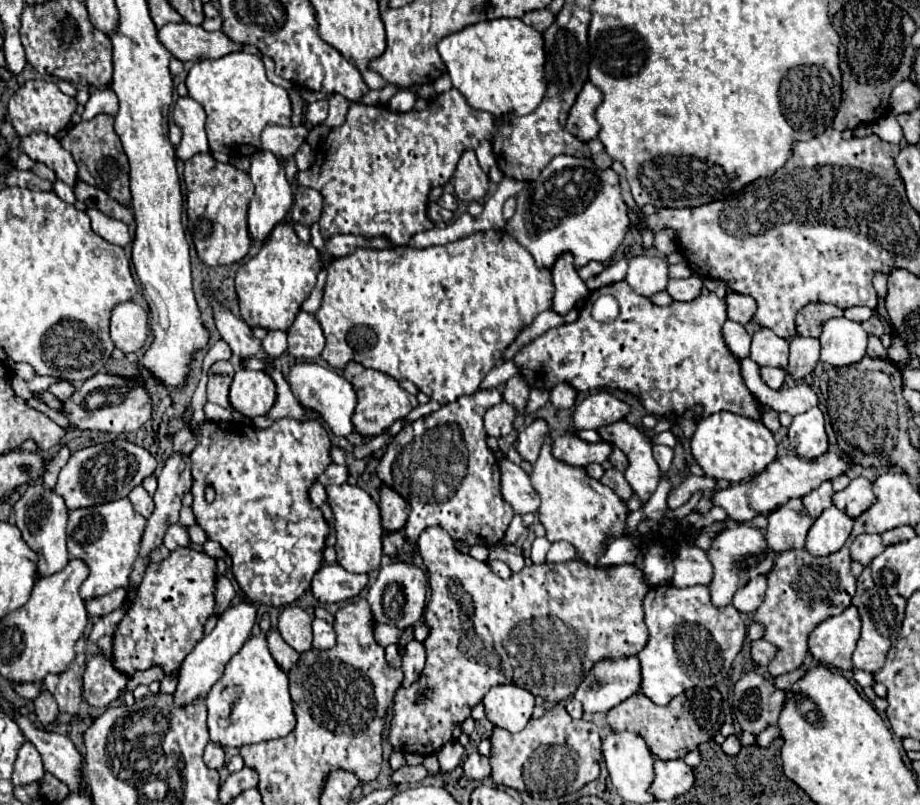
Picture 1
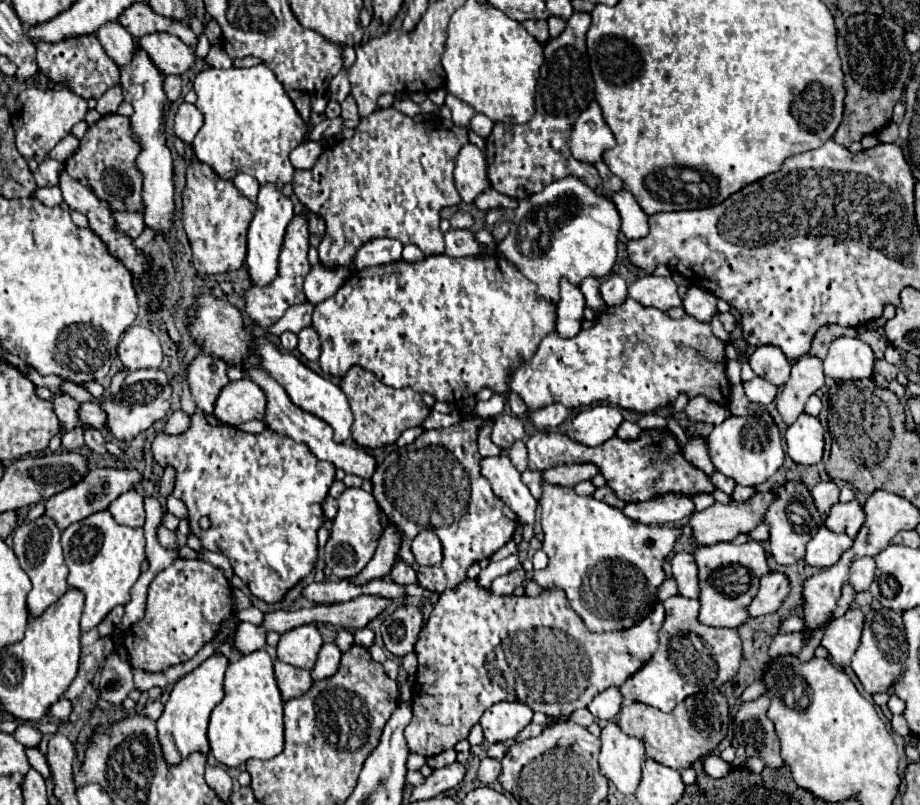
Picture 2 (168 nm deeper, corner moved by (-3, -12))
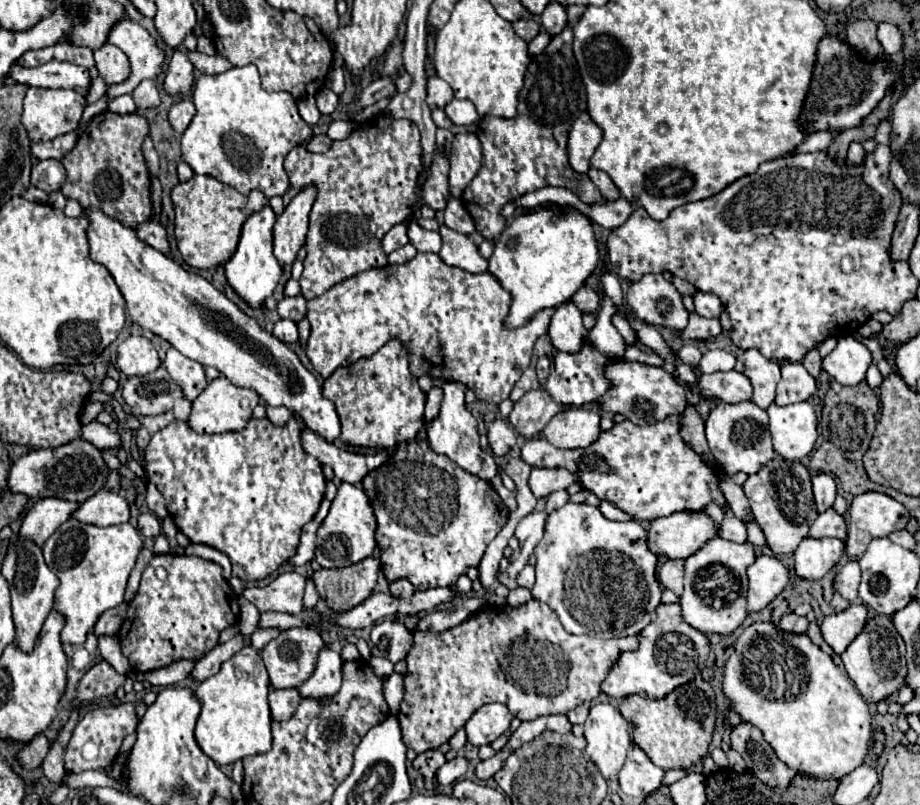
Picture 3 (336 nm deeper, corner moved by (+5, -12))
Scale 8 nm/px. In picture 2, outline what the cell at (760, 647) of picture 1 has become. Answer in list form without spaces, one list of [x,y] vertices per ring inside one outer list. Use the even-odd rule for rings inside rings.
[[[803,630],[791,634],[777,634],[769,648],[769,658],[777,658],[783,654],[797,654],[803,648],[803,644],[805,644]]]

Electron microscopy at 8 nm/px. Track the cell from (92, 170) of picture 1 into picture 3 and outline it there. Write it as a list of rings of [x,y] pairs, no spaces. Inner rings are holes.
[[[101,112],[89,120],[89,124],[79,134],[79,140],[75,148],[63,156],[63,166],[67,170],[67,180],[61,188],[65,198],[75,198],[83,208],[99,208],[107,216],[119,220],[123,226],[135,228],[137,224],[151,218],[151,198],[149,198],[149,172],[145,166],[145,158],[141,154],[141,144],[145,136],[149,134],[149,124],[139,114],[113,114],[113,112]]]

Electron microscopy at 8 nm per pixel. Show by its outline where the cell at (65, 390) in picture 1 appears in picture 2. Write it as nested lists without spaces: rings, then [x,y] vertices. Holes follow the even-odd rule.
[[[99,402],[81,404],[81,420],[91,424],[93,428],[99,428],[99,430],[107,424],[107,416],[103,416],[103,410],[99,408]]]

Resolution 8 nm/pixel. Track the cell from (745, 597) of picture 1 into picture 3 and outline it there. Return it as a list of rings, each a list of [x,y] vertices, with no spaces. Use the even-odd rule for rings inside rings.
[[[757,556],[757,560],[747,568],[747,576],[747,612],[761,612],[783,592],[789,582],[787,568],[775,556]]]

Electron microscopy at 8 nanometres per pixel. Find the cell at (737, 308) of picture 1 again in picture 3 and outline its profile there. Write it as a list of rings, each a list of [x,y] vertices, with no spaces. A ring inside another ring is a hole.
[[[695,314],[689,316],[689,326],[679,332],[683,340],[707,340],[715,338],[717,334],[721,334],[721,324],[717,318],[701,318]]]

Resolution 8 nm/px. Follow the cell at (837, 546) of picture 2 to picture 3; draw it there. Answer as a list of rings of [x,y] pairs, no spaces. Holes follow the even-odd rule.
[[[805,538],[795,550],[795,572],[807,580],[823,578],[843,556],[845,542],[839,538]]]

